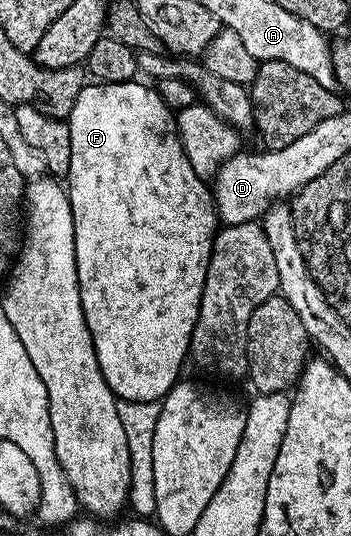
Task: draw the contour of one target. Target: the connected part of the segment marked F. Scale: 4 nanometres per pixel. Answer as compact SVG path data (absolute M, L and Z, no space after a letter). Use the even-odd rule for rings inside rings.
M138 80L102 82L94 85L98 86L87 84L80 91L78 102L72 108L68 119L72 144L68 197L74 217L74 251L78 269L80 304L84 308L84 320L88 324L88 332L94 341L100 372L115 399L124 402L157 402L165 398L169 390L174 387L174 383L179 381L181 362L189 355L190 334L198 319L198 309L206 283L206 270L210 267L210 254L214 250L214 240L220 226L220 219L211 187L193 171L190 157L182 148L181 137L175 133L175 111L166 105L161 93L157 89L149 90L148 87L141 86Z

